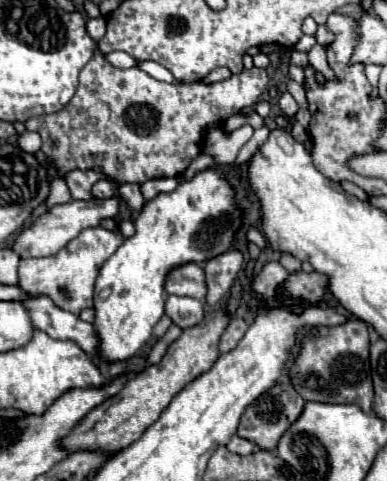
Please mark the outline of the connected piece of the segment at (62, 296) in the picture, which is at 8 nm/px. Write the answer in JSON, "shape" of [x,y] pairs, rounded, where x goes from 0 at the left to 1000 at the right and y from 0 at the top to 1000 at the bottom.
{"shape":[[[264,472],[212,476],[196,497],[186,497],[165,518],[134,534],[103,538],[52,538],[52,588],[47,597],[72,613],[119,613],[155,642],[207,655],[212,642],[238,638],[243,584],[264,547],[315,509],[320,493],[310,484],[274,480]]]}

